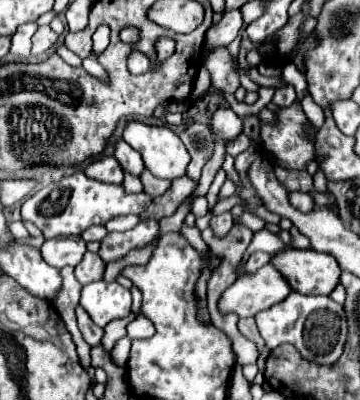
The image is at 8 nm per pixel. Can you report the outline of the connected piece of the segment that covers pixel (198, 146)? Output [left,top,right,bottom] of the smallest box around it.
[181,123,213,181]

